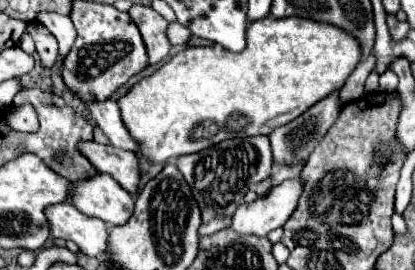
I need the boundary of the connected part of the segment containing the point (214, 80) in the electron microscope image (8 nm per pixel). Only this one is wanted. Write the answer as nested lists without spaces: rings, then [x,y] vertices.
[[[266,17],[248,25],[244,51],[232,53],[216,43],[208,47],[186,47],[150,77],[136,83],[118,99],[118,105],[126,129],[140,143],[140,153],[154,163],[164,163],[178,155],[198,153],[224,139],[270,135],[276,127],[294,121],[330,93],[340,91],[360,59],[362,47],[358,39],[340,27],[300,17]]]

